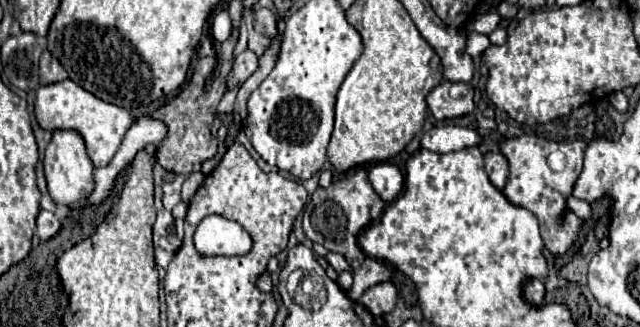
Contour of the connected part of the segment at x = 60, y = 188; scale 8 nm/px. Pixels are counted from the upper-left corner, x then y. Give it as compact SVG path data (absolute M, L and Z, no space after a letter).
M57 129L53 131L53 139L45 149L45 177L47 177L47 185L49 185L49 195L53 197L53 201L57 205L67 205L67 207L75 207L81 201L85 201L89 197L89 193L95 187L93 181L93 163L85 151L85 141L83 137L73 131L73 129Z

